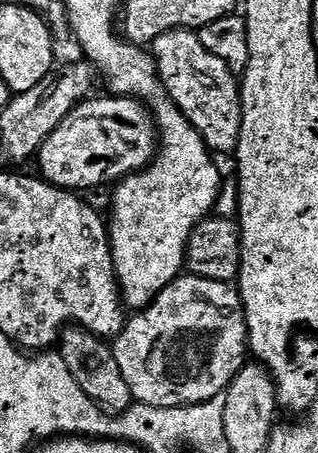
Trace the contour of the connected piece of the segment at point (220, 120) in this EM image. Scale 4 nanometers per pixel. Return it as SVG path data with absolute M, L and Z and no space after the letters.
M196 30L165 31L151 45L157 62L157 76L175 105L191 121L210 151L218 156L232 156L241 132L241 89L238 76L233 74L215 53L207 53Z

